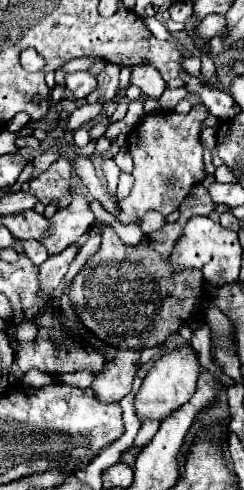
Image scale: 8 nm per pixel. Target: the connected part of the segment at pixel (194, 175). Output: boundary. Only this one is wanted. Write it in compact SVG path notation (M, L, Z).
M195 105L187 115L159 111L155 115L145 115L129 133L127 149L133 157L133 187L129 197L119 201L121 223L129 225L135 219L141 219L147 211L157 211L161 215L177 211L191 187L207 177L203 169L203 147L199 143L201 123L207 119L207 115L209 111L205 105Z

